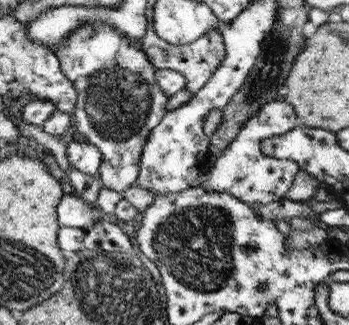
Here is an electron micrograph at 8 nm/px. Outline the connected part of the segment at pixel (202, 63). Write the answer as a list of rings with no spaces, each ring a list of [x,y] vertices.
[[[149,21],[147,26],[147,33],[142,37],[143,48],[146,54],[149,54],[149,59],[152,59],[154,66],[158,69],[173,70],[182,73],[186,79],[185,88],[189,89],[191,93],[196,94],[216,73],[220,67],[220,63],[225,59],[227,54],[226,43],[224,42],[223,33],[217,29],[210,29],[205,35],[202,35],[195,42],[187,45],[173,45],[163,41],[154,30],[154,26]]]

